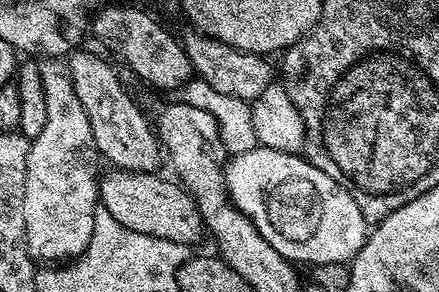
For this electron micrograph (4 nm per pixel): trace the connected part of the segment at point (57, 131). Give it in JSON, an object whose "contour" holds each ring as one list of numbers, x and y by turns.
{"contour":[[59,58,44,59,39,73,45,82,45,130,31,141,25,172,27,254,36,262,70,262,93,238,95,211,100,207,101,157,66,63]]}

